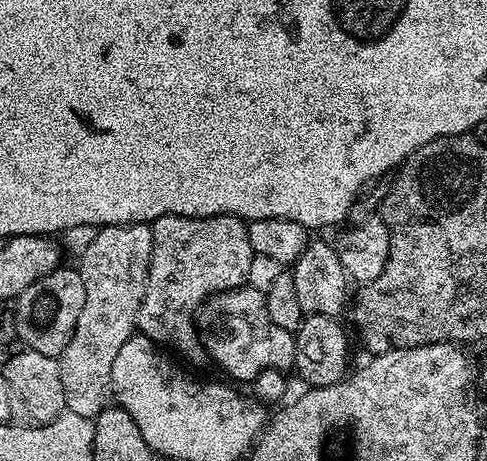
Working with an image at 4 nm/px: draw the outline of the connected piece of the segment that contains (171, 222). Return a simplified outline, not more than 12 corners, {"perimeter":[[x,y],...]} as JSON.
{"perimeter":[[228,215],[152,222],[137,329],[197,361],[197,310],[254,255]]}

